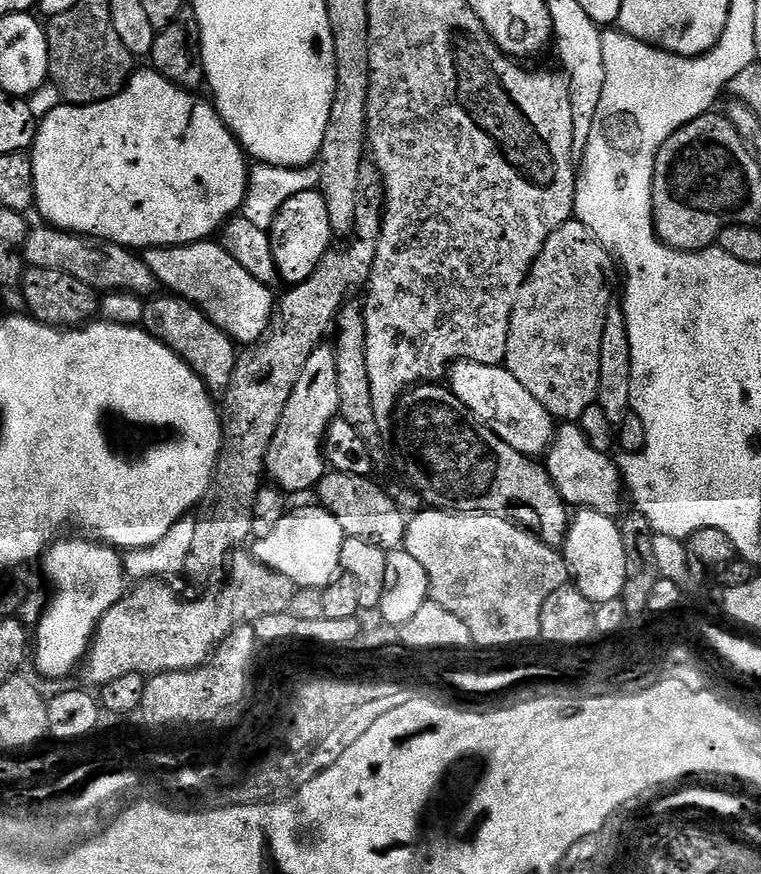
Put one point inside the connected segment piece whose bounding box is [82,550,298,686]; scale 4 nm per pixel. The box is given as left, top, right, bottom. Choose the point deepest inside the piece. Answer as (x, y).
(144, 633)

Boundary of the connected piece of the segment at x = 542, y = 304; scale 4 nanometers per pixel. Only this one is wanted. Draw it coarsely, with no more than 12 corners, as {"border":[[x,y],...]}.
{"border":[[573,218],[518,290],[507,368],[552,416],[596,403],[610,253]]}

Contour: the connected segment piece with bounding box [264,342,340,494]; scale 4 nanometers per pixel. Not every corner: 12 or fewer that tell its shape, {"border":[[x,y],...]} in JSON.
{"border":[[336,350],[306,358],[266,454],[281,492],[311,493],[339,414]]}

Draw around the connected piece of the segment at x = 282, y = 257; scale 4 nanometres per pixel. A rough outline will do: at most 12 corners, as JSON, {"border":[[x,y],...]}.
{"border":[[294,194],[270,229],[274,266],[291,286],[333,247],[326,198]]}

